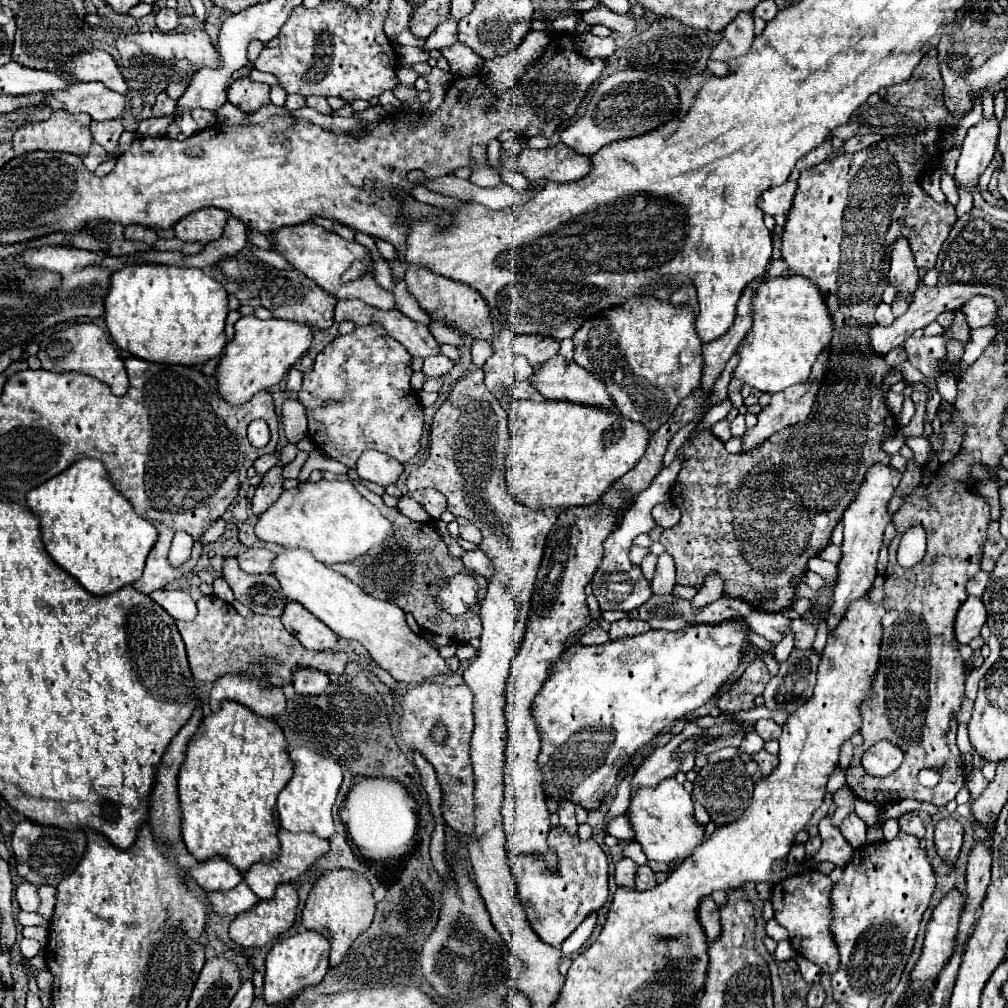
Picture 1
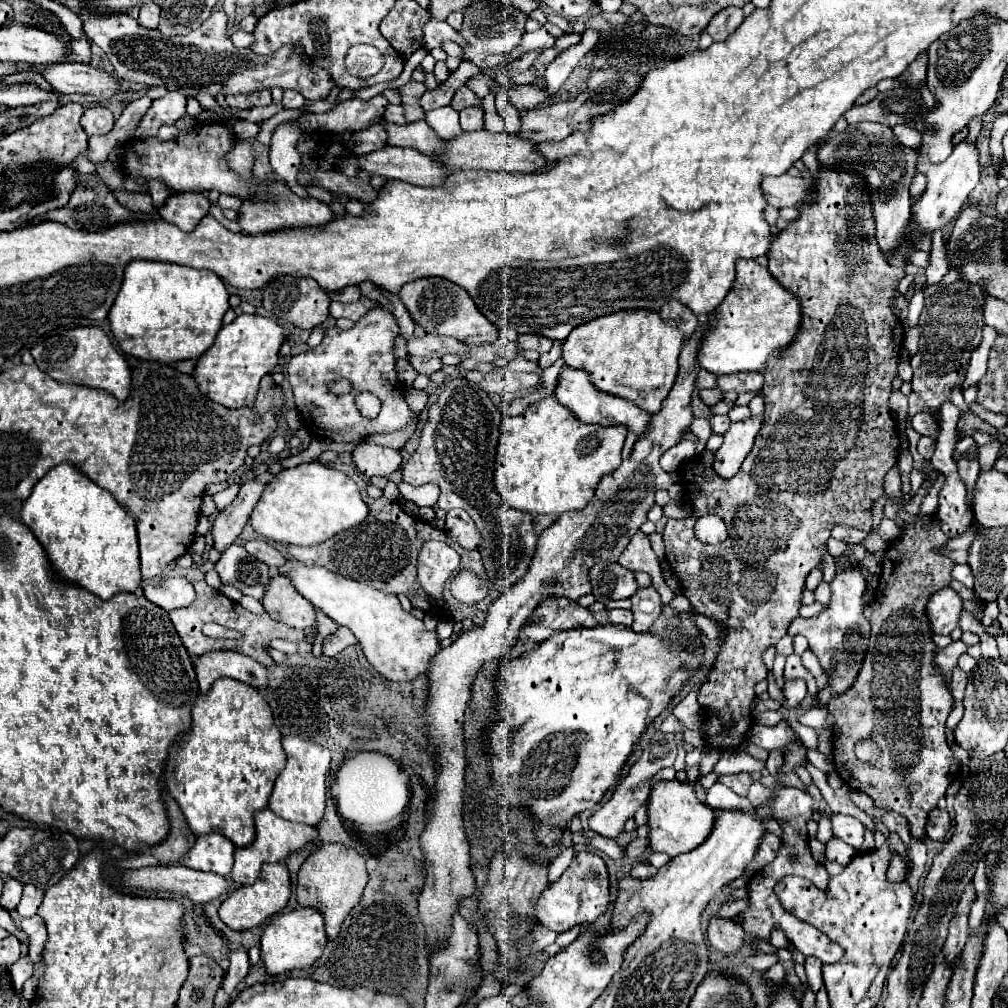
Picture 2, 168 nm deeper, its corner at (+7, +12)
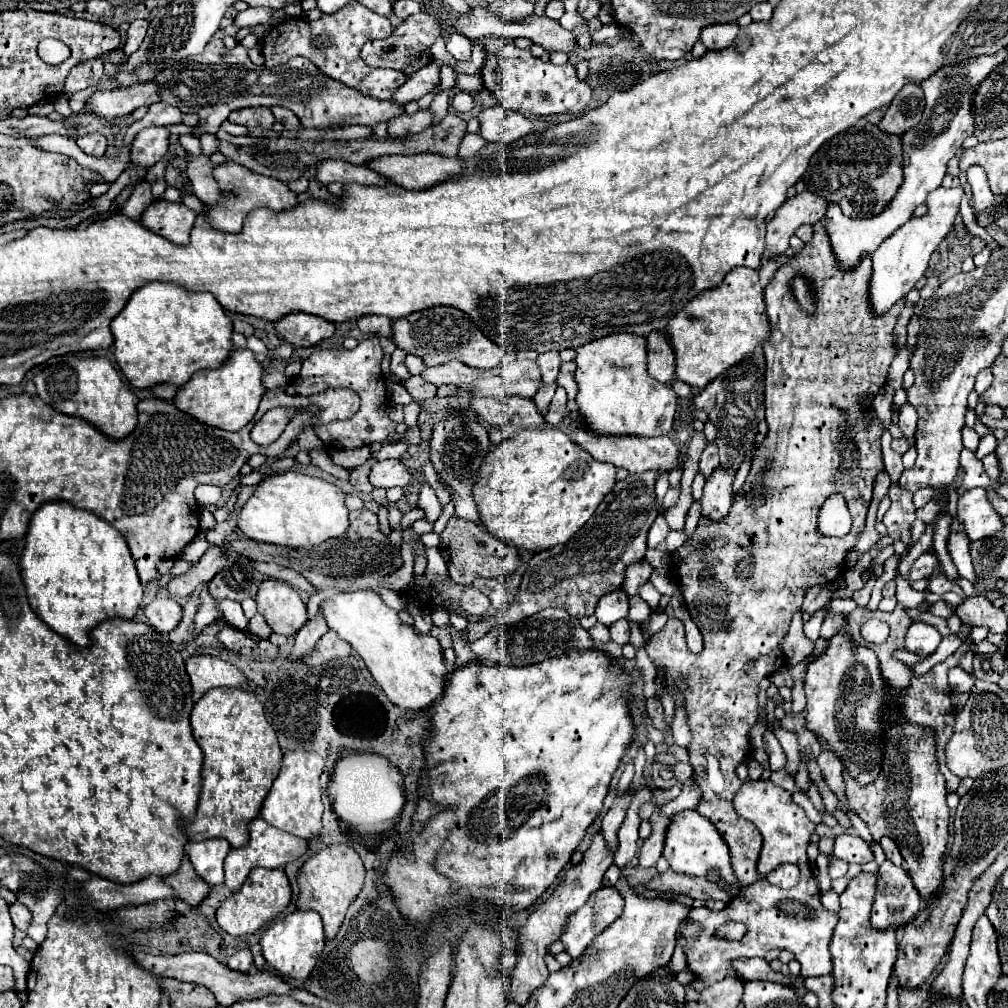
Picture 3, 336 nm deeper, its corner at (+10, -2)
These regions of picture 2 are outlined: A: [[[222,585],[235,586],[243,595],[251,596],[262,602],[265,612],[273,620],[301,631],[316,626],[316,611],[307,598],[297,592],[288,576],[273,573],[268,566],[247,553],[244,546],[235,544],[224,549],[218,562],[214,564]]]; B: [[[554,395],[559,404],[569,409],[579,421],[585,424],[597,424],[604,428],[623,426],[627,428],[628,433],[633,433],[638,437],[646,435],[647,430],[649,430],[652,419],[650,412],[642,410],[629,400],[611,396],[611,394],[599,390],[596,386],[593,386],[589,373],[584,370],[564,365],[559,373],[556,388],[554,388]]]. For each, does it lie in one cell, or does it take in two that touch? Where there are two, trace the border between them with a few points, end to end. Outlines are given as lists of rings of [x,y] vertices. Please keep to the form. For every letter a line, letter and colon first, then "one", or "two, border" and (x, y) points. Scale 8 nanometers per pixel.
A: two, border (273, 573), (266, 587), (260, 600)
B: one

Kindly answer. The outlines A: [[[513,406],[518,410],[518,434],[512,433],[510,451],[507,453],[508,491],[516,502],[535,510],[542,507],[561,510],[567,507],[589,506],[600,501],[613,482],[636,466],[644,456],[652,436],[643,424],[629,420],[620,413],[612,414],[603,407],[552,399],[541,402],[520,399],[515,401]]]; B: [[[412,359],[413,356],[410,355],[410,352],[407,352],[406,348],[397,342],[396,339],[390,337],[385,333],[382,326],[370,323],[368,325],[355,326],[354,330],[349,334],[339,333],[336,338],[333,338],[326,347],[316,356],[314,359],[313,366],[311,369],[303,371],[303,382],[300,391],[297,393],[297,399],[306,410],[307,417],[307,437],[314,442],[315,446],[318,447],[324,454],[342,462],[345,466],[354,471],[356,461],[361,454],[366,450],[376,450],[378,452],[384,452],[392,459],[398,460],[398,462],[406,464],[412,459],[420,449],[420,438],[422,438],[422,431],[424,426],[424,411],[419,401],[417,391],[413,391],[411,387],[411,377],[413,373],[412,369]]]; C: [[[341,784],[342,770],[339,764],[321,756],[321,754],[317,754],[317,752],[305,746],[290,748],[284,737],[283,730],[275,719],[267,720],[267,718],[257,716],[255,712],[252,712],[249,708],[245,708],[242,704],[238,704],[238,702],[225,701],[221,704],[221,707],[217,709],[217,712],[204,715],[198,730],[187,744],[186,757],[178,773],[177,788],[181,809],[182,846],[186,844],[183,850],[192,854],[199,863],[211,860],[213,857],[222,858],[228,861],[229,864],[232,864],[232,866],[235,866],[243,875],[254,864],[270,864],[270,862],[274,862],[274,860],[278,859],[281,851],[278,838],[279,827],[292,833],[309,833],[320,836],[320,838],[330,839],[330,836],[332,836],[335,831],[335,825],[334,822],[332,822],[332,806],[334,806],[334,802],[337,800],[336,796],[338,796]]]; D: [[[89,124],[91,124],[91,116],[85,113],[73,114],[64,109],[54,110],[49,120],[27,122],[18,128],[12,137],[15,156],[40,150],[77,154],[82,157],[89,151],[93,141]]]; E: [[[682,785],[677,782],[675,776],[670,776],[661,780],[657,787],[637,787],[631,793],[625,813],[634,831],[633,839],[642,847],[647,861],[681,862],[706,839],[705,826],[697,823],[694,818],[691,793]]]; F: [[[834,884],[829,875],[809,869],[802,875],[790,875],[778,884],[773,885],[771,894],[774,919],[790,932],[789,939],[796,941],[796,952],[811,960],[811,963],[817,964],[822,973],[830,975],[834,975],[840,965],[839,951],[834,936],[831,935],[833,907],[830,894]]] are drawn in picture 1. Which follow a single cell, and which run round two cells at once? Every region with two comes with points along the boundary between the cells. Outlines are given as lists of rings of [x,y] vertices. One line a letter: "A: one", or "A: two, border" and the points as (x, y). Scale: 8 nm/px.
A: one
B: one
C: two, border (290, 748), (288, 756), (293, 773), (276, 798), (276, 816), (279, 826)
D: one
E: one
F: one

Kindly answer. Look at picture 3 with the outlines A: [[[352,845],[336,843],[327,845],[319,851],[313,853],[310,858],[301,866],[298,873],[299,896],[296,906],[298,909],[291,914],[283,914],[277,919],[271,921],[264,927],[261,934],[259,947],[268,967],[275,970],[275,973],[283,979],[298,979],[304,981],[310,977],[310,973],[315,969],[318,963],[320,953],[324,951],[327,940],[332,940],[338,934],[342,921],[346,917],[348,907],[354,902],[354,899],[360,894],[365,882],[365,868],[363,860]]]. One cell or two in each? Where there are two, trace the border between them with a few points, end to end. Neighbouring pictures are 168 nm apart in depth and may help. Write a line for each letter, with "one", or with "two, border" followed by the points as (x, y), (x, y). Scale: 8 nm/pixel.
A: two, border (297, 910), (314, 911), (320, 917), (322, 930), (327, 939)

